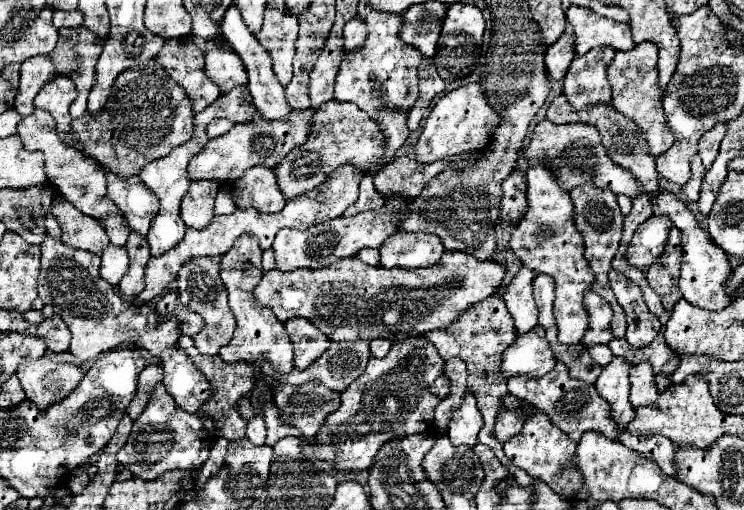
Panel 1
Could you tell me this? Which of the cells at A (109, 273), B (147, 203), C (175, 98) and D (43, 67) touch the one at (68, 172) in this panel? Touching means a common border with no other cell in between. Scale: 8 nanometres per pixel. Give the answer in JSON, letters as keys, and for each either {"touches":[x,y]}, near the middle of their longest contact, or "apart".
{"A":{"touches":[117,245]},"B":{"touches":[113,203]},"C":{"touches":[91,158]},"D":{"touches":[28,114]}}

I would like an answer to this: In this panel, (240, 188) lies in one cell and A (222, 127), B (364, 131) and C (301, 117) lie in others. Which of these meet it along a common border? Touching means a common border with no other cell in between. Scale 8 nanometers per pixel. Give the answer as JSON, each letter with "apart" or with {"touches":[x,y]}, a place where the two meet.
{"A":"apart","B":{"touches":[278,186]},"C":{"touches":[250,168]}}

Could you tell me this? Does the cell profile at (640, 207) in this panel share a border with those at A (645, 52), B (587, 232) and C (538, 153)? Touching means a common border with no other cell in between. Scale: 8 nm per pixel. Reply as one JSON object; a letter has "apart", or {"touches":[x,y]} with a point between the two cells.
{"A":{"touches":[638,127]},"B":{"touches":[619,243]},"C":{"touches":[605,150]}}

